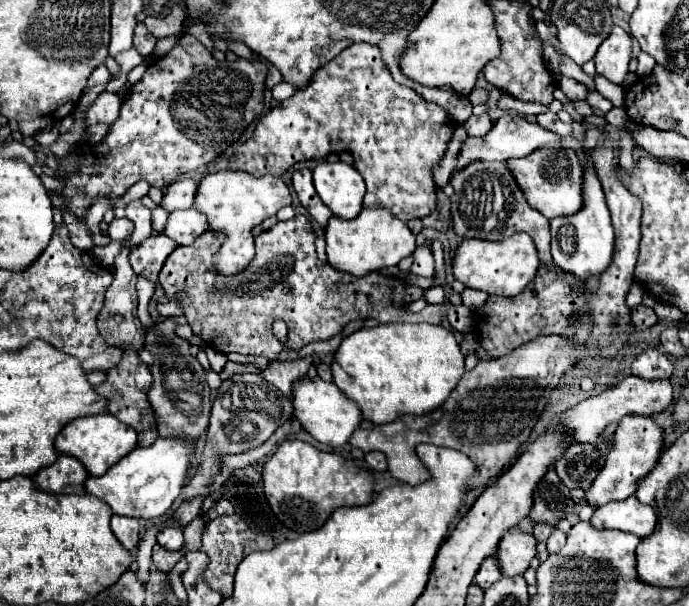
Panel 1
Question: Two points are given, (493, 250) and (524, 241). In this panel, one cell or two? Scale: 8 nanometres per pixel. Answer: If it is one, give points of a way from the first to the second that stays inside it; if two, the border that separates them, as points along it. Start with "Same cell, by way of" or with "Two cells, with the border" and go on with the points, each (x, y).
Same cell, by way of (509, 248)

